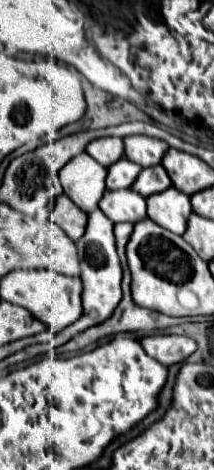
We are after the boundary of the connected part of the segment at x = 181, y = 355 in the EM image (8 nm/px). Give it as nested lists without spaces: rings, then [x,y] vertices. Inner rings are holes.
[[[158,334],[158,336],[142,338],[142,348],[146,350],[148,356],[158,360],[160,364],[172,366],[172,364],[184,362],[198,348],[198,344],[186,336]]]

